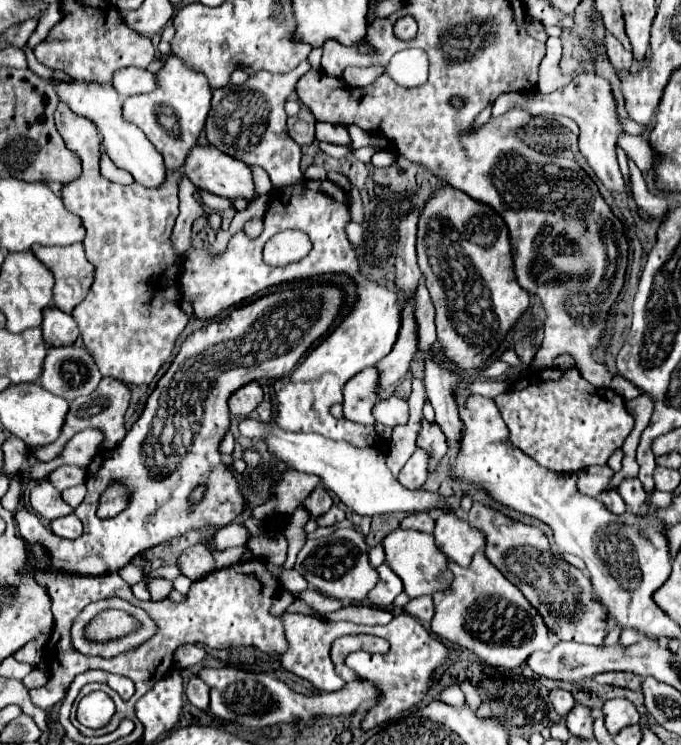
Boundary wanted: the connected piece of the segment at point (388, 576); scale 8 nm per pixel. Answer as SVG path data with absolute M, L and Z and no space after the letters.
M379 565L377 573L379 573L379 581L371 589L369 601L377 607L389 607L393 603L393 599L403 591L401 579L387 565Z

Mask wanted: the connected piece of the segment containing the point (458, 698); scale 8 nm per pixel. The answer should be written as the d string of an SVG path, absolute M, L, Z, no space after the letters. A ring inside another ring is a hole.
M453 685L446 688L440 694L440 700L448 705L461 705L466 702L464 693L460 690L458 685Z

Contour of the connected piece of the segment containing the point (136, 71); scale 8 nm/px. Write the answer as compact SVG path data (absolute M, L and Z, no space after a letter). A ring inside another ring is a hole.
M125 67L113 75L113 87L121 97L149 93L155 89L155 73L139 67Z

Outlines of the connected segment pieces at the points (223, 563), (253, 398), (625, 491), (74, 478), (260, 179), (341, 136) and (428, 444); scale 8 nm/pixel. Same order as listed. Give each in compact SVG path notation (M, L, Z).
M247 545L226 549L225 551L212 551L217 569L230 567L241 562L241 555L246 551Z
M251 381L229 397L229 411L237 419L241 419L241 417L247 417L261 401L263 401L261 385L259 385L259 381Z
M637 477L623 481L623 485L619 485L619 495L623 497L623 501L627 503L627 507L633 513L641 511L641 505L643 505L643 501L647 497L645 489L643 489L643 485L641 485L641 481Z
M63 465L59 469L55 469L51 475L49 475L49 481L51 485L55 485L55 489L59 491L65 491L69 487L75 487L75 485L81 485L85 483L85 469L81 467L75 467L75 465Z
M251 167L251 171L253 171L253 179L255 179L255 185L257 185L257 193L259 195L263 195L263 193L267 193L267 191L271 191L273 189L273 185L271 185L271 179L269 179L269 175L263 171L263 169L259 169L259 167Z
M317 123L315 135L319 141L327 141L333 145L351 145L351 137L345 127L331 125L331 123Z
M423 419L417 445L423 447L427 453L431 453L429 471L433 471L437 467L437 463L441 461L441 457L447 453L447 443L445 443L445 437L443 437L443 431L439 429L439 425L435 425L435 421L431 423L431 421Z

